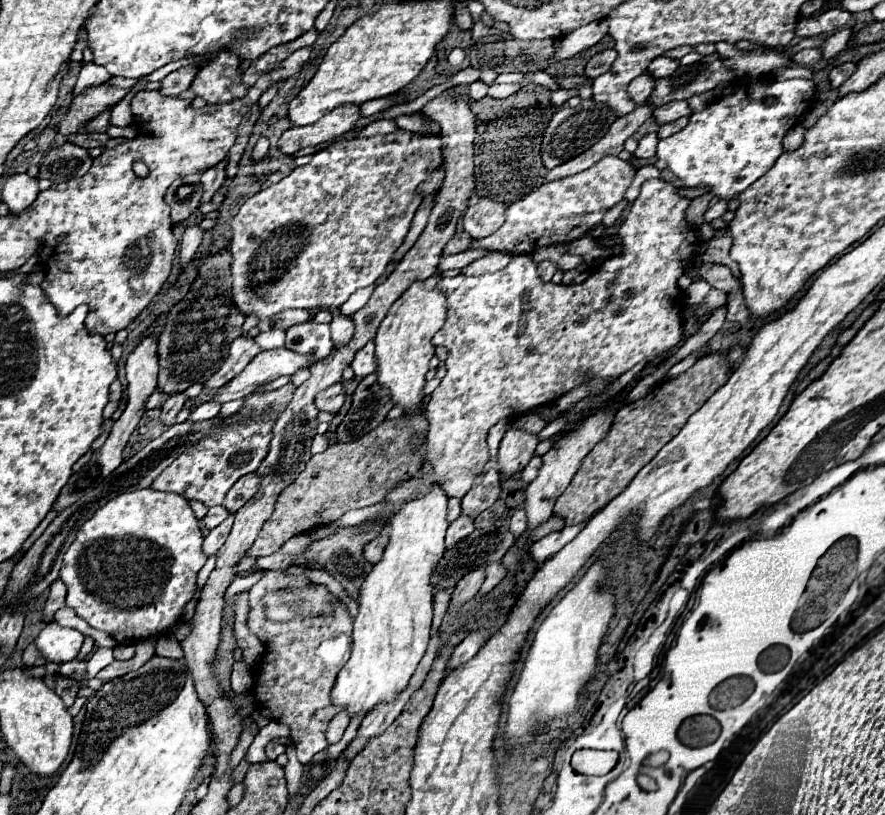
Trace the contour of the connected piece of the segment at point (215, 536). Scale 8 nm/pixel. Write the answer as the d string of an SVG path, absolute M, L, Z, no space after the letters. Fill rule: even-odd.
M233 514L207 534L207 538L203 540L203 552L207 558L211 558L223 546L223 542L227 540L227 536L231 532L231 526L233 526Z

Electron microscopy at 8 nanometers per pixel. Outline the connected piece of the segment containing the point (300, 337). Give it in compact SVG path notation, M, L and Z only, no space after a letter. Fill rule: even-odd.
M313 320L295 324L287 330L285 346L291 348L293 352L313 354L315 360L319 360L333 348L331 328L329 328L329 324L317 324Z

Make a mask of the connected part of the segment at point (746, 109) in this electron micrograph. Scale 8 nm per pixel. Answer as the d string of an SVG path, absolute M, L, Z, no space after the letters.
M743 78L743 84L735 88L735 92L727 98L715 100L707 106L707 112L695 112L689 118L689 124L665 138L659 140L657 158L667 162L667 168L679 176L685 186L707 186L715 192L717 198L733 198L745 188L749 188L759 176L763 176L783 152L781 140L793 128L797 118L805 114L815 102L815 82L799 80L785 80L785 82L763 82L763 78Z

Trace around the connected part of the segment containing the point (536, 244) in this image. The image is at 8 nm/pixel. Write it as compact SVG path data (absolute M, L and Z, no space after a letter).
M607 156L579 174L573 174L569 178L561 178L555 182L547 182L535 192L527 194L523 200L511 204L507 208L505 224L495 234L483 240L475 240L471 248L467 248L465 252L457 256L441 258L439 270L441 272L451 270L451 268L461 270L489 252L531 254L541 246L563 244L563 242L581 238L587 232L591 232L595 226L603 224L603 214L625 198L625 192L631 186L635 172L637 170L633 168L631 162L621 160L617 156Z

